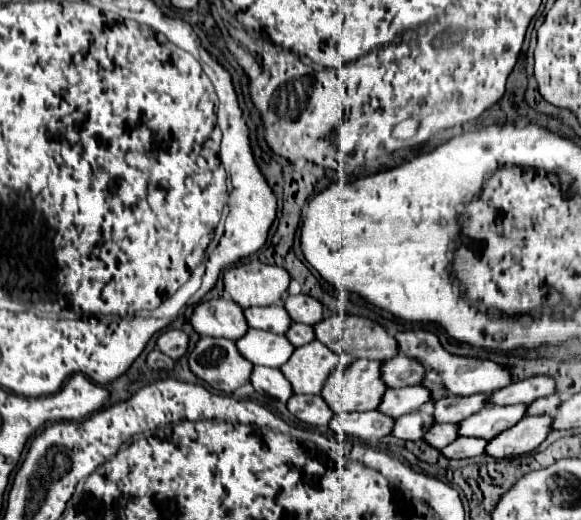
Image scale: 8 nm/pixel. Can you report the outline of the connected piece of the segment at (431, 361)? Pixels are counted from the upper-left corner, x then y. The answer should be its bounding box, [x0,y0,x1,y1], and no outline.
[395,330,511,396]

